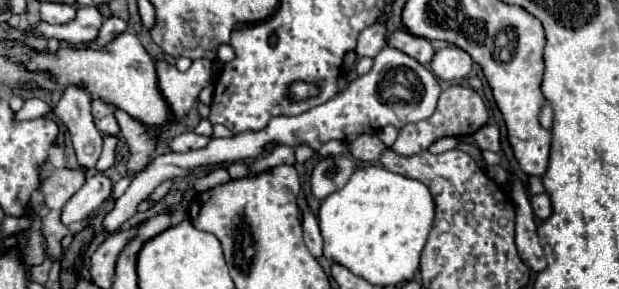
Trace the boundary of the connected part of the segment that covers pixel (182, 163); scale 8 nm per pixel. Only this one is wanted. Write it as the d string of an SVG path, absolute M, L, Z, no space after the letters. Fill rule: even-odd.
M384 47L376 57L374 57L374 67L370 73L354 79L344 91L340 91L334 99L312 107L310 111L296 115L296 117L274 117L268 121L266 129L260 129L258 133L246 131L246 133L236 133L232 137L212 137L210 145L202 149L194 149L190 153L164 153L156 155L140 173L132 177L130 187L126 193L114 201L112 209L104 217L104 231L114 233L122 223L126 223L136 211L138 205L166 179L176 179L186 175L190 169L198 165L218 165L218 163L236 163L236 161L246 161L246 159L256 159L262 153L266 153L266 145L288 145L288 147L298 147L298 145L310 145L314 151L320 149L326 141L330 139L340 139L340 141L354 141L360 135L370 135L380 131L386 125L394 125L396 129L402 129L408 123L416 123L422 119L428 119L438 103L440 97L440 83L434 77L432 71L428 71L424 65L420 65L416 59L408 57L406 53L394 49L394 47Z

